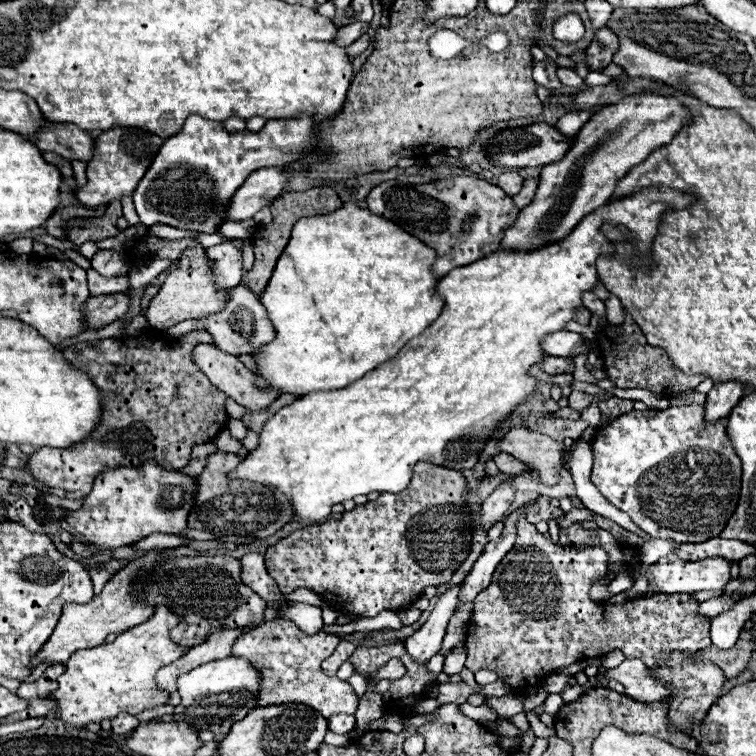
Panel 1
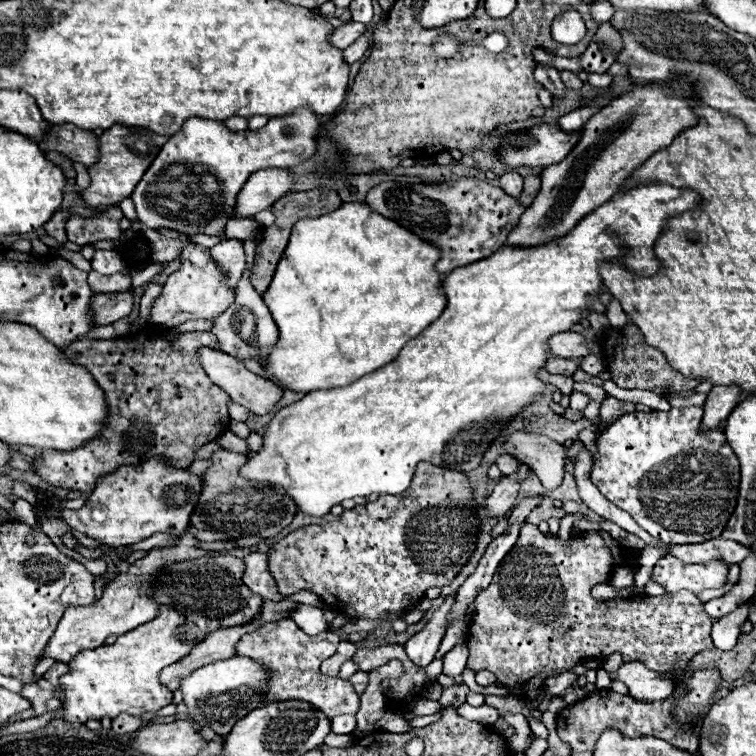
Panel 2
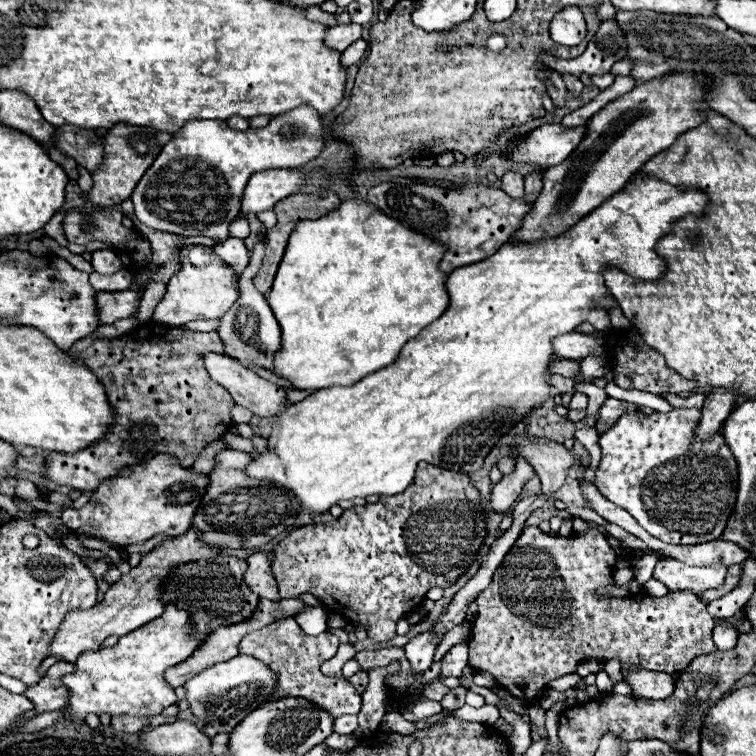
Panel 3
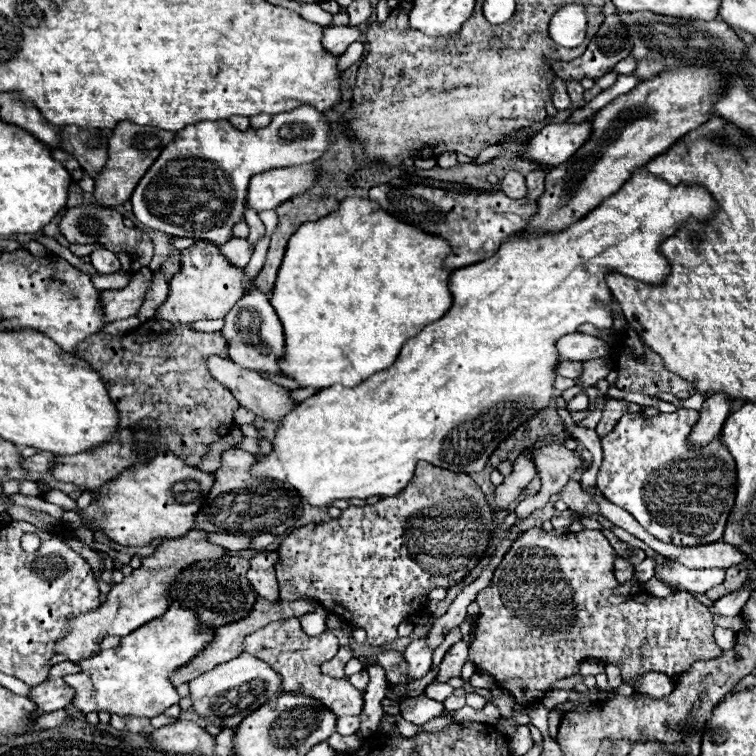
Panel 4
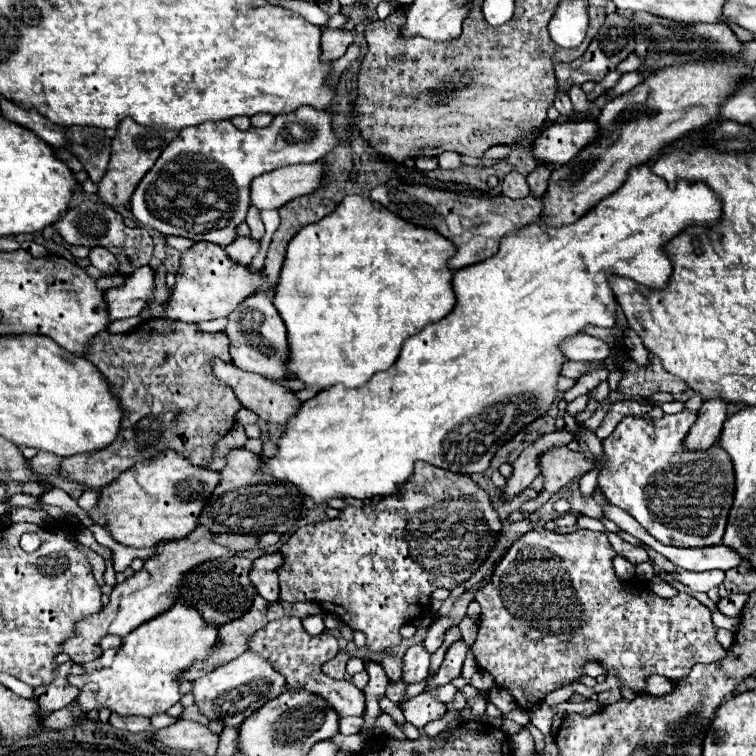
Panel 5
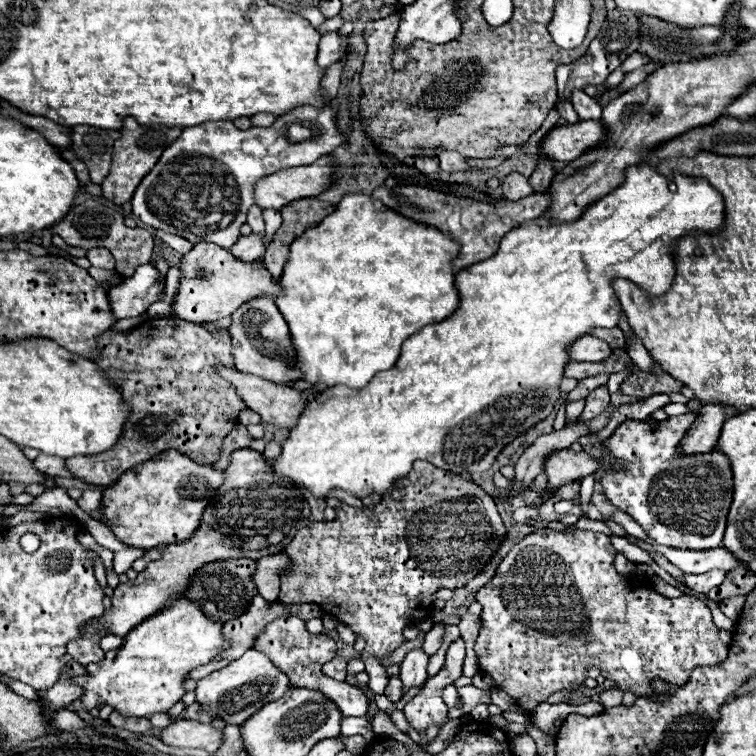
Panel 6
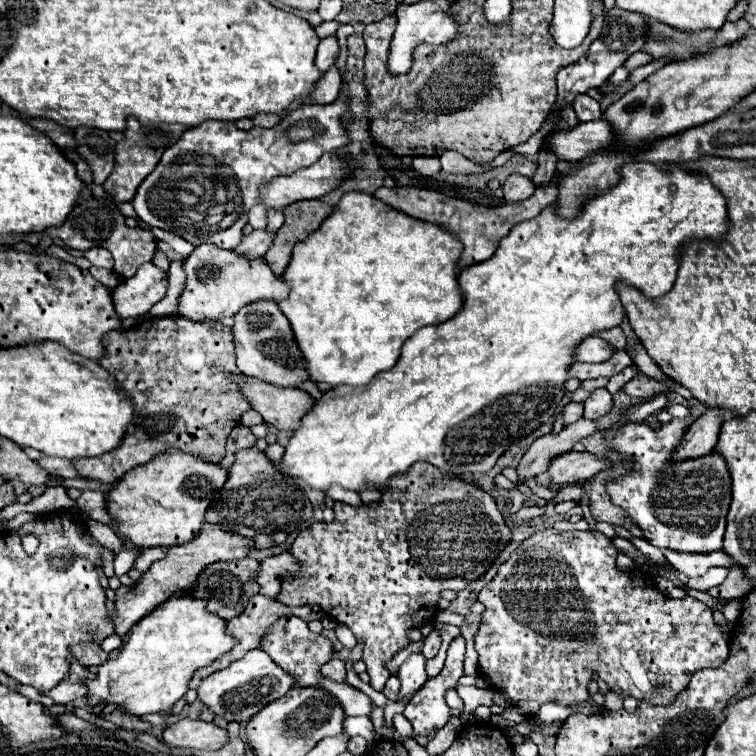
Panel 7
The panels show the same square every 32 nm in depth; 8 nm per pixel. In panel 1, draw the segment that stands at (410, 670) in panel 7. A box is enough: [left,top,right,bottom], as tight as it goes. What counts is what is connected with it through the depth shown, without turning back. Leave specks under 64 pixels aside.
[404,586,460,664]

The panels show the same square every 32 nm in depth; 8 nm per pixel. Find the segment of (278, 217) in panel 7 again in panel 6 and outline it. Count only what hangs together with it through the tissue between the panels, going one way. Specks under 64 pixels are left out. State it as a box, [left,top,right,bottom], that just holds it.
[264,210,282,240]

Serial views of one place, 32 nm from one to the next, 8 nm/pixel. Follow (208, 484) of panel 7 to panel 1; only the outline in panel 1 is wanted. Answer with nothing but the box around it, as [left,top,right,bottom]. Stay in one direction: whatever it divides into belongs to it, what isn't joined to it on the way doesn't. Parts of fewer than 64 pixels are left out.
[64,460,196,550]

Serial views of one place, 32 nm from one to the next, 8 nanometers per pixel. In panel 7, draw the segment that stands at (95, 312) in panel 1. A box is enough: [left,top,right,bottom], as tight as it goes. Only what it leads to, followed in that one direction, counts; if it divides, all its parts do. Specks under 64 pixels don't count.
[112,262,168,318]

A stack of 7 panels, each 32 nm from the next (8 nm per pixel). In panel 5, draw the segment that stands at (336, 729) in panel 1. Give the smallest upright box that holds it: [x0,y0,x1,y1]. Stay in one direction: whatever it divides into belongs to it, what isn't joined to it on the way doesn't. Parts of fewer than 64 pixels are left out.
[340,716,364,734]

